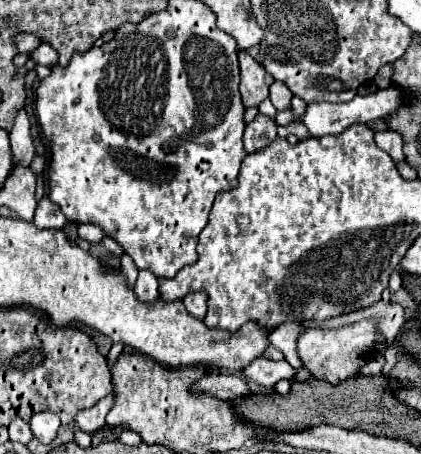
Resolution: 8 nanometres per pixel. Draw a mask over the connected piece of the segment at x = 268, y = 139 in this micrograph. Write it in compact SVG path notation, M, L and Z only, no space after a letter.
M258 115L252 123L246 125L244 141L246 141L246 153L254 153L264 149L276 139L276 123L270 117Z

